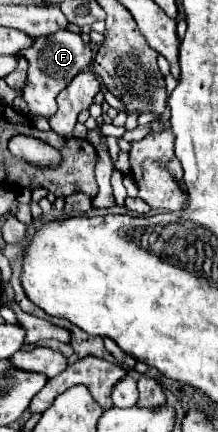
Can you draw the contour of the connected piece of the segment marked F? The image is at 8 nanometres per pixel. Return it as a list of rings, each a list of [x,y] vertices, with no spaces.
[[[62,29],[62,31],[56,31],[54,35],[46,35],[46,39],[34,37],[34,43],[30,45],[30,49],[22,51],[22,55],[16,55],[16,59],[20,59],[20,57],[28,59],[28,75],[26,75],[26,85],[22,87],[22,99],[26,101],[30,113],[52,117],[58,109],[56,107],[58,93],[80,71],[90,67],[90,63],[94,59],[94,53],[78,33]]]

